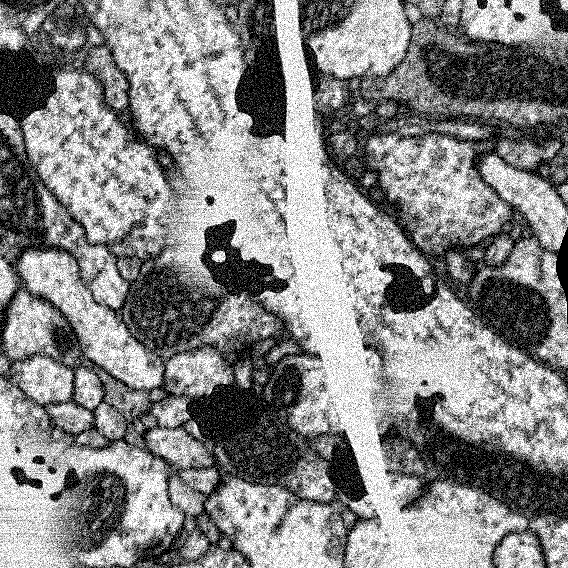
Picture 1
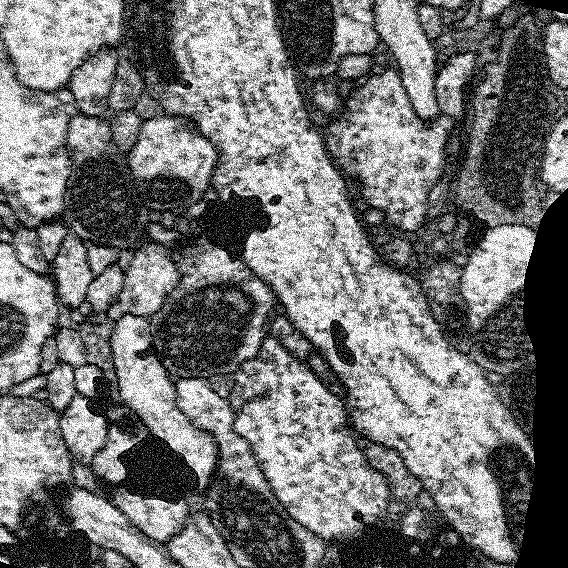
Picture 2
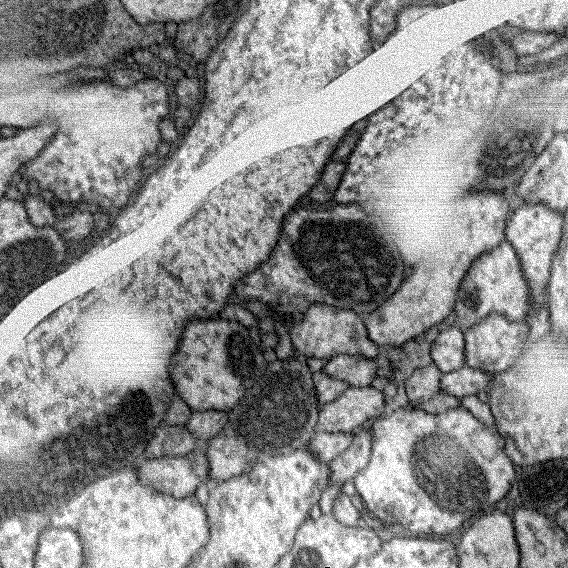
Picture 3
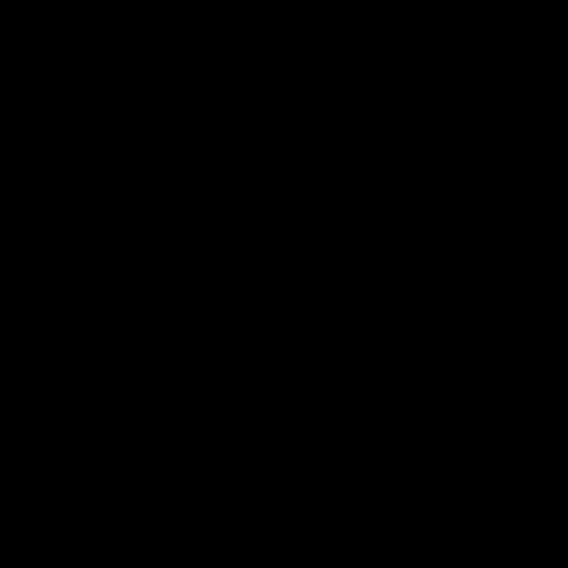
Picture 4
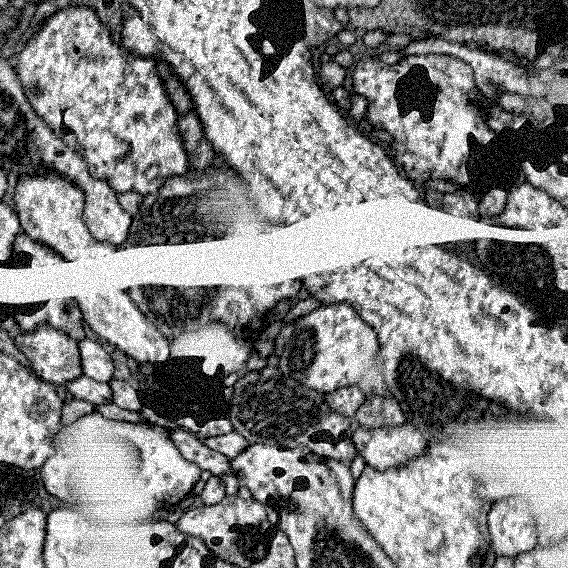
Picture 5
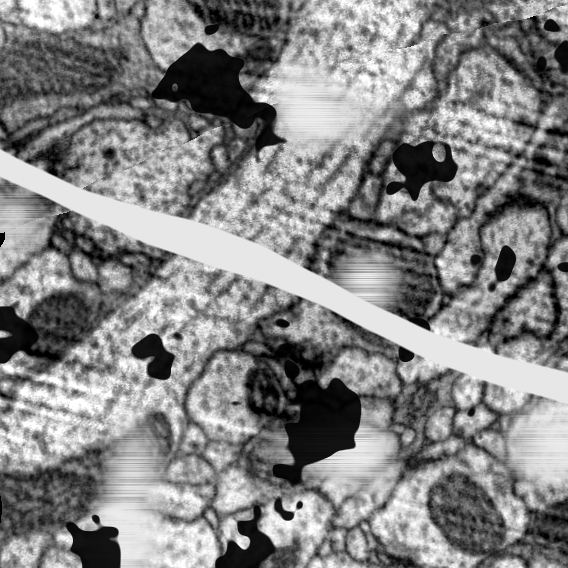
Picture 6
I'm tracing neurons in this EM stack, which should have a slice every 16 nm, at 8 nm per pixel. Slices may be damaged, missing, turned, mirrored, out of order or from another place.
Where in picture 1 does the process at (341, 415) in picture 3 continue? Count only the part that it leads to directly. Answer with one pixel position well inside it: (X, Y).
(174, 444)

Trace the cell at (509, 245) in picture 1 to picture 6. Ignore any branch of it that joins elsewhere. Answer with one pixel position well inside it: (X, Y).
(82, 268)

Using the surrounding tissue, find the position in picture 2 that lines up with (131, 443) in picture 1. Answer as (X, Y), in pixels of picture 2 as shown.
(59, 319)

